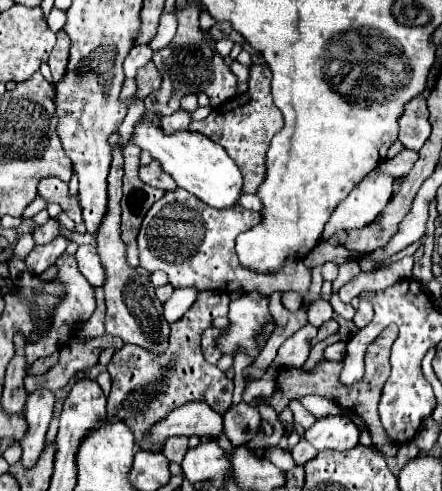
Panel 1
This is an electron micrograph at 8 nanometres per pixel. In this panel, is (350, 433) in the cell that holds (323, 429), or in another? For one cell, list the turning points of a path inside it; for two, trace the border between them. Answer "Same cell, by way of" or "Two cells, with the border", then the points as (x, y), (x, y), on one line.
Same cell, by way of (336, 429)

